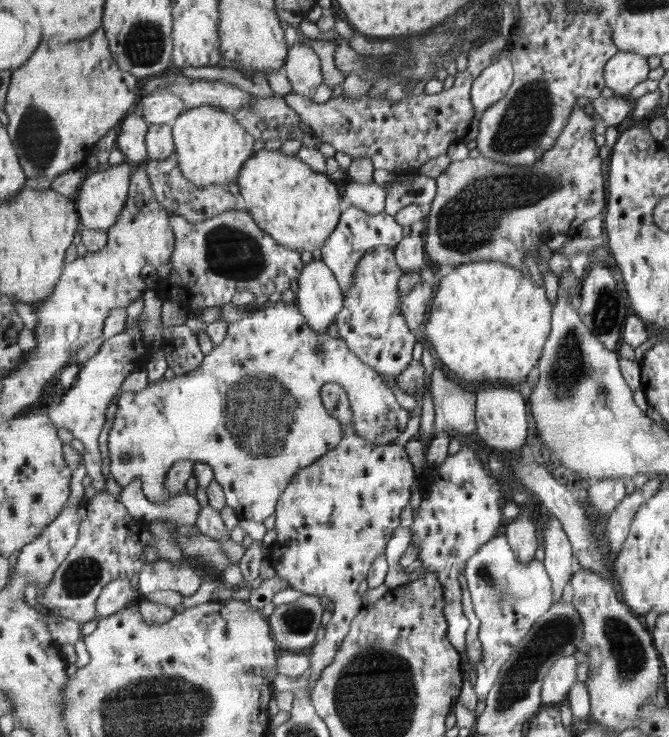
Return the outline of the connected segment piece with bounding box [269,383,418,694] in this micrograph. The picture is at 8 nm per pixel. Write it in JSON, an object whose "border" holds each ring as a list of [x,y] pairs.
{"border":[[[326,384],[321,396],[328,411],[337,420],[343,421],[344,438],[337,448],[300,470],[280,496],[275,514],[277,540],[269,557],[278,576],[289,582],[293,589],[305,594],[325,596],[330,602],[332,617],[326,625],[325,637],[308,651],[311,669],[307,684],[309,694],[321,678],[321,673],[334,661],[344,638],[350,633],[352,622],[364,607],[362,596],[359,596],[359,586],[367,578],[375,560],[386,552],[395,529],[401,526],[401,514],[407,504],[412,504],[412,486],[418,475],[416,465],[412,463],[412,457],[408,456],[405,446],[377,446],[358,433],[348,392],[340,384]]]}

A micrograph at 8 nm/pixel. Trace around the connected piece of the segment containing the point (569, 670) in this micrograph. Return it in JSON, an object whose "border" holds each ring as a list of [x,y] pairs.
{"border":[[[572,655],[557,659],[542,686],[544,705],[561,705],[567,702],[567,696],[577,682],[578,668],[579,662]]]}

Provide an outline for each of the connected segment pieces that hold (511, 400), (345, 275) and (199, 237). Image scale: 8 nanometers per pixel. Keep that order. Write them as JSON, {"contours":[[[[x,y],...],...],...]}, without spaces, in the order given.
{"contours":[[[[502,387],[479,390],[476,393],[476,419],[480,438],[499,450],[523,450],[529,438],[529,412],[527,412],[526,390],[521,387]]],[[[351,205],[341,215],[341,222],[333,235],[325,243],[322,249],[322,261],[332,269],[333,274],[340,282],[342,291],[346,294],[355,284],[357,266],[364,257],[377,248],[395,250],[405,236],[403,225],[396,222],[396,216],[383,211],[377,214],[365,212],[358,206]]],[[[247,210],[225,211],[219,216],[207,221],[193,223],[184,216],[170,215],[173,232],[176,233],[176,248],[171,256],[171,273],[169,288],[159,296],[171,302],[178,302],[188,311],[209,307],[220,307],[232,302],[232,299],[242,291],[255,295],[271,295],[285,292],[291,288],[291,280],[299,279],[306,264],[301,260],[301,252],[288,249],[277,243],[264,229],[257,225],[253,215]]]]}

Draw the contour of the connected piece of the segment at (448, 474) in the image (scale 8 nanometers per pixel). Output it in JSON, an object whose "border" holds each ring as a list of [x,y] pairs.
{"border":[[[463,446],[454,455],[449,455],[441,465],[439,486],[429,488],[428,497],[422,499],[421,508],[413,516],[413,523],[410,526],[413,531],[412,544],[418,548],[418,560],[422,562],[424,574],[438,572],[440,581],[444,585],[444,595],[447,600],[444,614],[448,619],[448,637],[459,652],[467,650],[467,630],[469,630],[469,618],[463,612],[463,585],[460,576],[474,553],[502,533],[503,524],[506,523],[501,510],[503,503],[503,490],[495,480],[495,476],[491,476],[485,470],[485,466],[479,460],[479,454],[473,448]]]}

